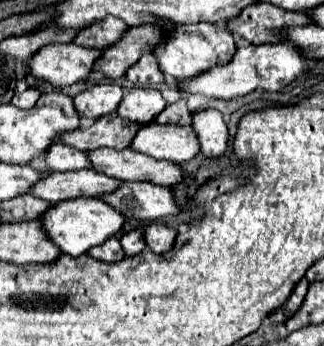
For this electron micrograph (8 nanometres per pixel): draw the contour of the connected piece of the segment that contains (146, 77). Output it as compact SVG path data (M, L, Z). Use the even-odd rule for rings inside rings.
M143 55L125 75L129 81L137 83L139 87L159 87L165 81L165 75L159 69L155 55Z

